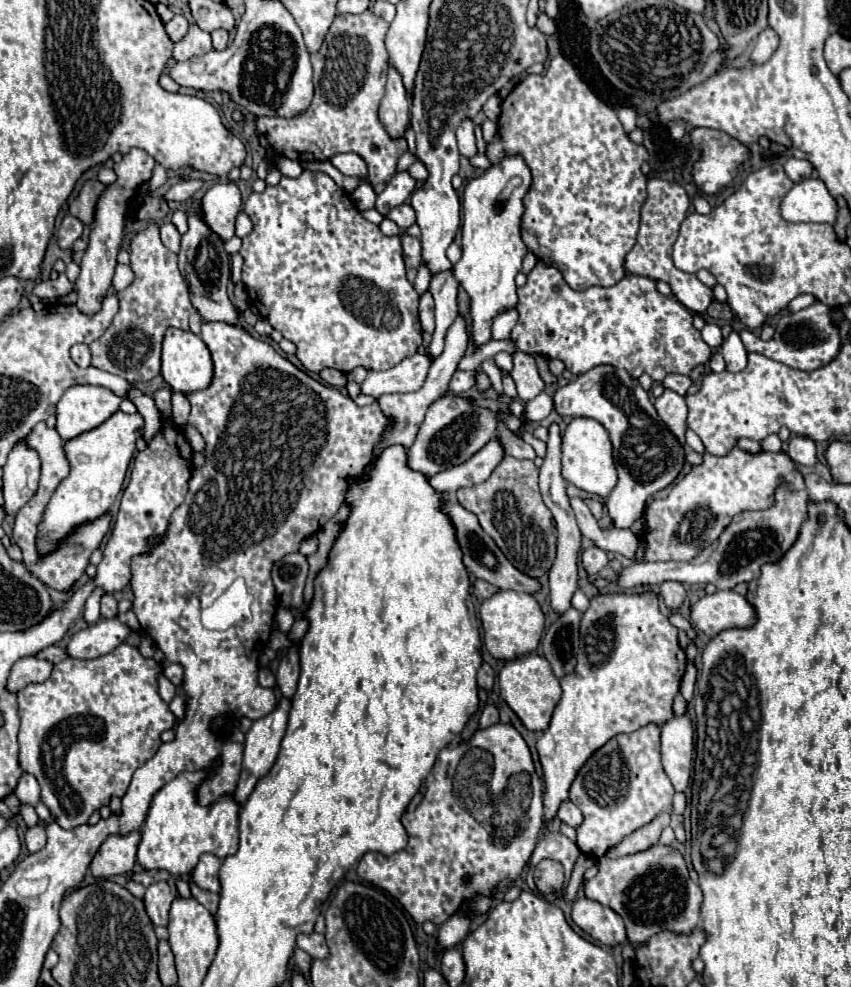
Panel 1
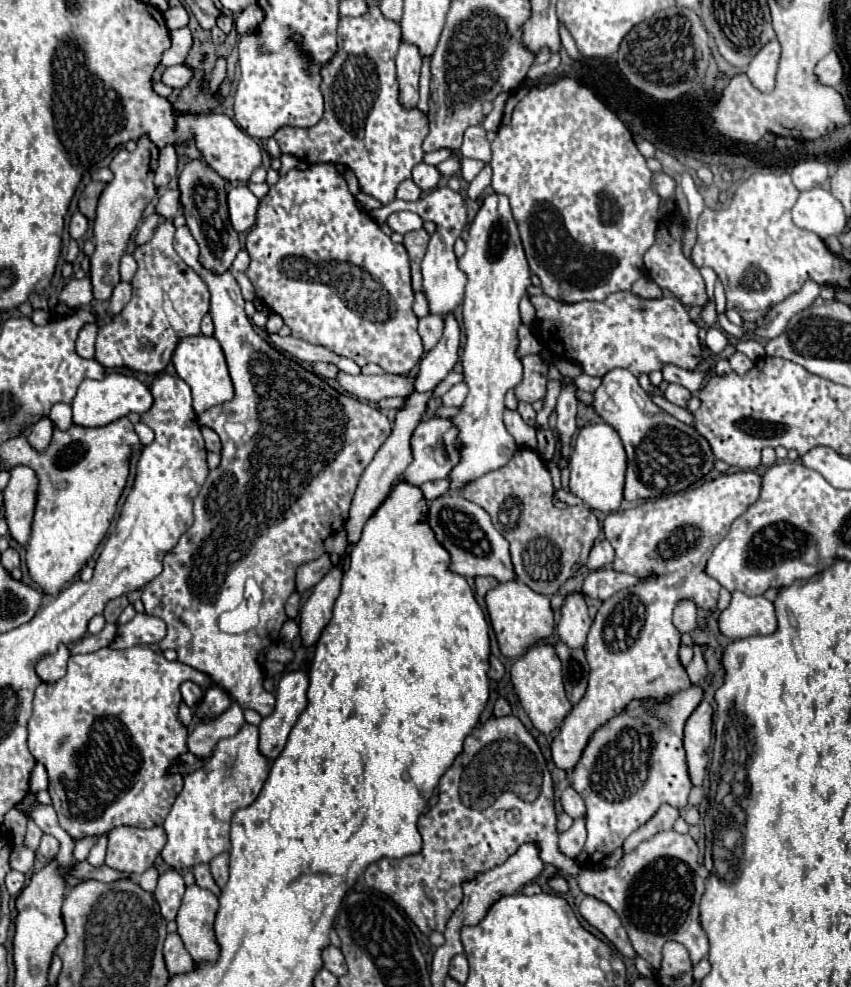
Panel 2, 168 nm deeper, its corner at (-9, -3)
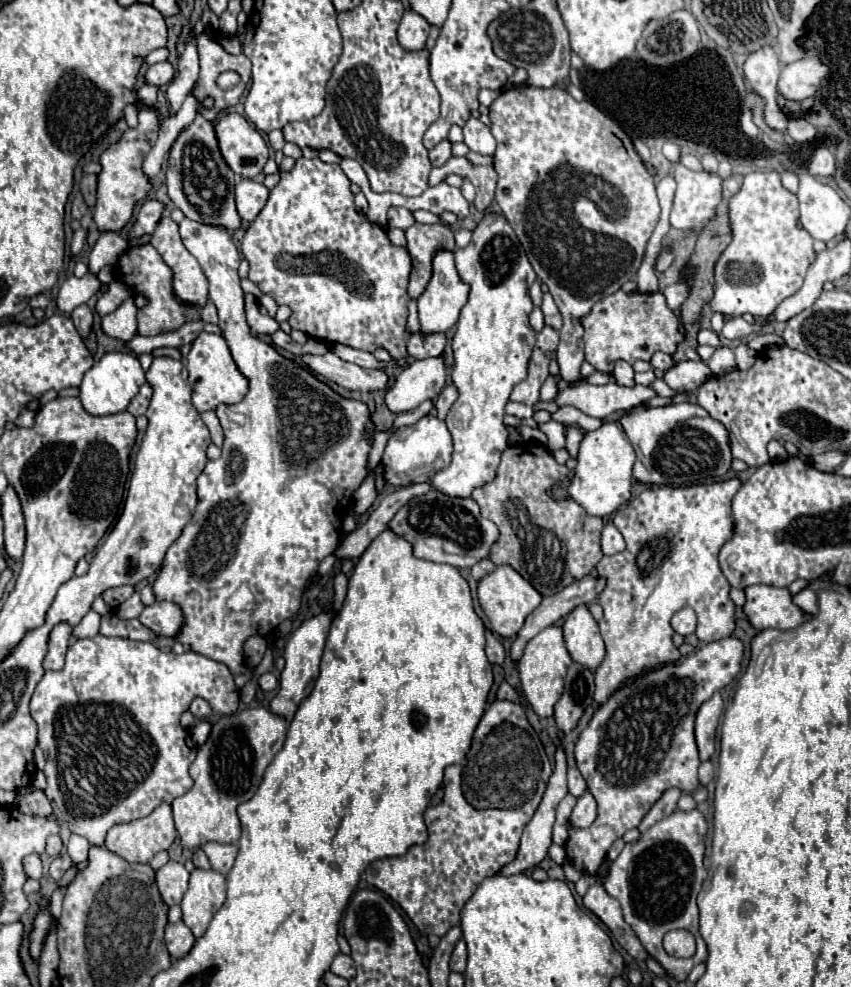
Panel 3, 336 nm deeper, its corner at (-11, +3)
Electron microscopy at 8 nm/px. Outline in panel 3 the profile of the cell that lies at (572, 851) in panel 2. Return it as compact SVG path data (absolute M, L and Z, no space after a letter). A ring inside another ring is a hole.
M586 790L580 798L578 798L578 804L574 806L572 810L572 816L570 816L570 822L576 826L576 828L588 828L596 818L596 800L594 796Z

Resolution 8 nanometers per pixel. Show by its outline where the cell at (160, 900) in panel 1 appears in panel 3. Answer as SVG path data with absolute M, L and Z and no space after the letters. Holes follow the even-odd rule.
M168 860L158 872L156 872L156 884L158 890L164 898L164 902L168 906L176 906L180 904L186 888L188 888L188 870L176 862L176 860Z

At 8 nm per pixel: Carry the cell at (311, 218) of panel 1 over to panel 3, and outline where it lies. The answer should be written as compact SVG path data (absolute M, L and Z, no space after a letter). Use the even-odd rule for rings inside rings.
M300 158L290 172L284 172L280 182L278 182L278 186L270 192L270 198L268 198L266 206L262 208L262 212L256 216L256 220L246 230L240 250L242 250L244 258L250 264L248 278L254 284L258 284L258 288L264 294L272 296L276 300L276 304L286 304L286 306L292 308L292 324L290 326L294 330L302 330L308 336L312 336L316 340L322 340L326 344L344 344L344 346L358 348L358 350L368 350L368 352L374 352L376 348L386 348L394 360L402 360L402 358L408 356L406 354L406 342L408 342L410 334L406 332L406 318L408 318L406 304L408 304L410 296L406 292L406 286L408 286L408 274L412 270L410 254L408 254L406 248L392 246L388 236L386 236L386 232L380 226L370 224L364 214L356 212L356 208L354 208L354 194L350 192L350 180L348 180L348 176L342 172L342 168L338 164L326 164L320 158L314 158L314 160Z

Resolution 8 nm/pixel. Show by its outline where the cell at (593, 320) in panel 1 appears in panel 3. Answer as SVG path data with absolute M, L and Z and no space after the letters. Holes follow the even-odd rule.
M618 290L594 304L592 312L582 320L586 334L586 360L600 372L610 374L616 360L650 360L654 352L672 354L678 342L684 340L680 332L680 320L666 306L666 300L660 292L656 294L626 294Z

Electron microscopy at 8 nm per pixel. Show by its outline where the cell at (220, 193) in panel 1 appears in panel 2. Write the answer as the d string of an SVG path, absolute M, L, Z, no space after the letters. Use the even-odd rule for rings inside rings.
M242 184L234 186L228 192L228 212L230 212L230 222L238 234L246 232L252 228L256 222L256 208L258 208L258 198Z

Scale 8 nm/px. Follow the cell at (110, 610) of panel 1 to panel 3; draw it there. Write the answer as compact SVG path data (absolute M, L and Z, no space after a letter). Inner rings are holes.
M116 586L116 588L108 588L108 590L102 594L102 598L106 600L106 604L108 604L110 608L116 608L116 606L122 604L124 600L128 600L128 598L132 596L132 592L134 592L132 586Z

